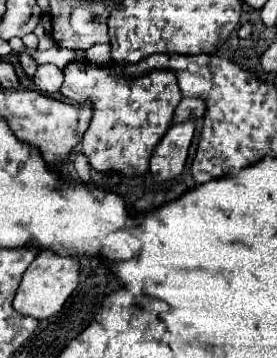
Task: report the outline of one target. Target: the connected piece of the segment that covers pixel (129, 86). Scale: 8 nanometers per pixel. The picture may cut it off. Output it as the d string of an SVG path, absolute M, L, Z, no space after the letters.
M88 60L70 62L64 68L64 84L60 92L74 100L92 100L94 116L82 138L82 152L98 172L118 172L124 176L144 176L154 146L166 134L172 122L172 110L182 100L176 76L170 70L156 70L146 76L128 80L120 78L122 64L96 68Z

